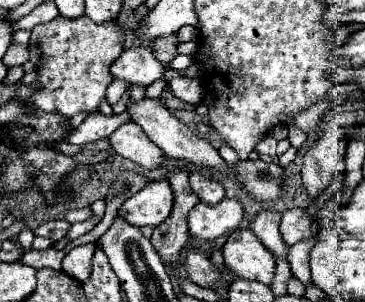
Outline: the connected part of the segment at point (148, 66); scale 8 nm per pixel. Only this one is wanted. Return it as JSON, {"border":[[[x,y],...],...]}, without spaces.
{"border":[[[138,46],[138,48],[126,48],[122,54],[112,62],[110,72],[114,78],[126,80],[130,84],[142,84],[150,86],[154,80],[162,78],[166,70],[184,70],[192,64],[192,58],[178,54],[170,64],[164,64],[156,60],[154,52],[150,48]]]}

